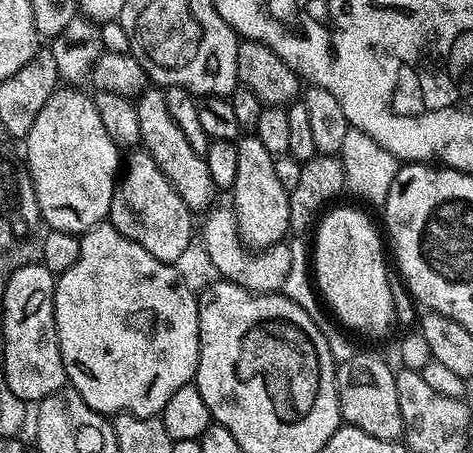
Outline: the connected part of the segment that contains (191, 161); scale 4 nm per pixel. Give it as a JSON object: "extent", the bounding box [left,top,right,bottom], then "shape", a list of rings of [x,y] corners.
{"extent":[136,89,219,212],"shape":[[[147,89],[136,99],[136,103],[139,112],[139,136],[144,153],[149,154],[151,160],[155,160],[155,164],[159,164],[159,172],[167,176],[171,188],[179,192],[179,200],[187,204],[190,212],[205,209],[208,211],[214,205],[212,202],[219,197],[217,185],[215,180],[211,180],[211,171],[208,170],[204,157],[192,151],[191,144],[187,144],[175,120],[171,120],[171,114],[167,112],[165,90]]]}

